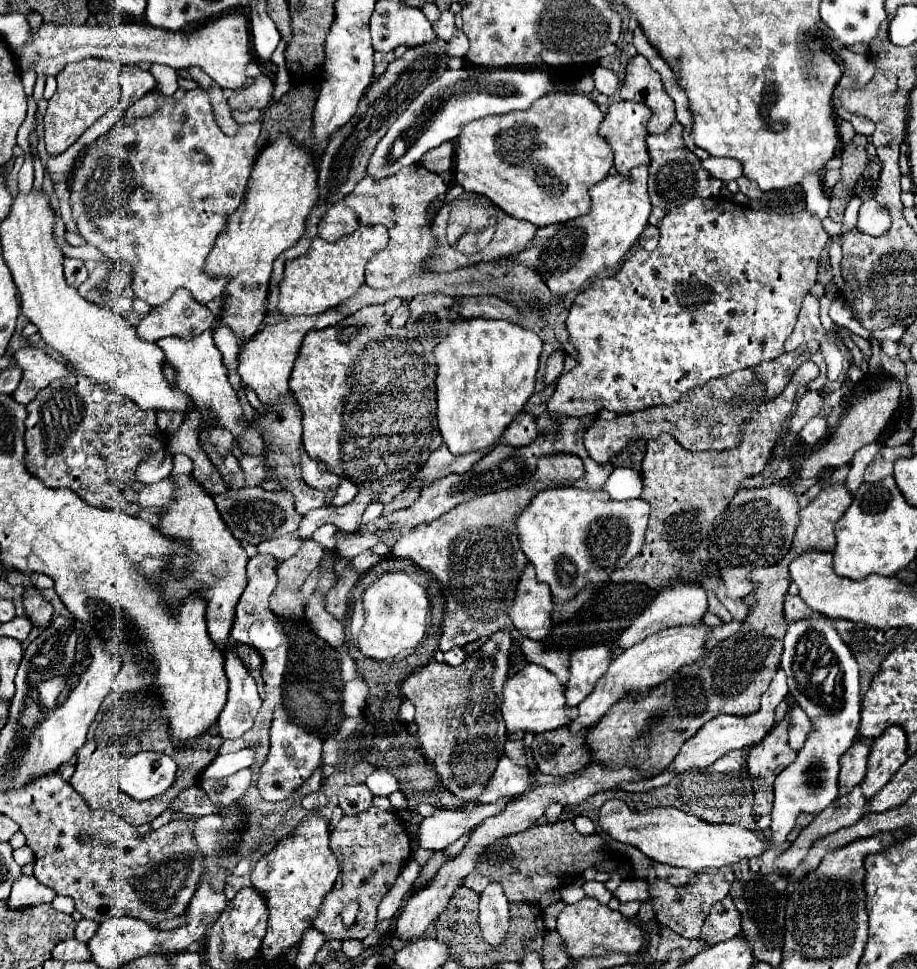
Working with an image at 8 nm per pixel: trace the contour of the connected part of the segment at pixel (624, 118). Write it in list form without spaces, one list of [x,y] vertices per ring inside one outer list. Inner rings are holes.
[[[617,101],[609,107],[603,123],[599,125],[599,135],[605,137],[609,141],[609,145],[613,147],[615,169],[621,175],[627,175],[633,167],[649,163],[649,153],[647,153],[647,145],[645,145],[645,135],[647,135],[645,125],[647,125],[649,117],[651,117],[651,111],[647,105],[641,105],[635,101]]]

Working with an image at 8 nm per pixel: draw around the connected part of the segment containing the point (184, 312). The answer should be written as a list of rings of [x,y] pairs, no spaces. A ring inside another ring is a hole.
[[[177,289],[169,301],[153,307],[137,325],[137,335],[147,341],[159,341],[165,335],[191,337],[213,327],[215,315],[201,303],[193,301],[191,293]]]

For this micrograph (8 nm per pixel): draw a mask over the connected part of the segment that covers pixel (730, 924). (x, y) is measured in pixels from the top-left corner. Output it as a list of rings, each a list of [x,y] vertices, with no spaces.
[[[727,895],[725,899],[717,901],[707,915],[701,931],[701,941],[705,943],[721,943],[727,939],[733,939],[741,931],[741,919],[739,911],[735,909],[731,897]]]

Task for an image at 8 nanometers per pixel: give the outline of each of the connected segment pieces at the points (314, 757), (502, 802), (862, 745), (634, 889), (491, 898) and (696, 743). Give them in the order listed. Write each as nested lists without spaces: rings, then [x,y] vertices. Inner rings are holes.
[[[277,705],[273,711],[273,725],[271,725],[271,751],[257,775],[257,787],[261,791],[261,797],[265,801],[287,799],[297,787],[301,787],[313,775],[313,771],[319,765],[321,765],[321,739],[293,725],[283,705]]]
[[[503,797],[495,801],[495,805],[475,805],[473,809],[465,811],[447,811],[439,809],[435,815],[425,817],[421,827],[417,829],[419,845],[431,851],[445,849],[453,841],[457,841],[463,833],[473,829],[475,825],[483,823],[487,817],[493,817],[505,809],[511,797]]]
[[[857,739],[841,757],[841,773],[839,773],[839,795],[847,795],[855,785],[865,779],[867,773],[867,755],[871,751],[871,743],[865,739]]]
[[[625,879],[621,881],[621,885],[617,887],[617,891],[613,893],[621,903],[625,901],[645,901],[647,899],[647,883],[645,881],[639,881],[639,879]]]
[[[495,881],[485,887],[481,893],[479,905],[479,925],[485,941],[489,945],[499,945],[505,939],[509,929],[509,901],[503,893],[503,887]]]
[[[777,669],[773,681],[769,683],[769,689],[765,691],[765,695],[761,695],[761,709],[755,715],[749,716],[733,716],[733,715],[718,715],[717,719],[707,721],[689,741],[685,741],[685,745],[681,747],[681,751],[677,753],[677,757],[671,761],[669,769],[673,769],[677,775],[687,771],[687,769],[701,769],[711,765],[713,761],[717,761],[719,757],[723,757],[729,751],[735,749],[743,749],[747,745],[757,745],[767,733],[769,733],[769,725],[773,725],[773,713],[775,707],[785,699],[787,695],[787,677],[783,669]]]

